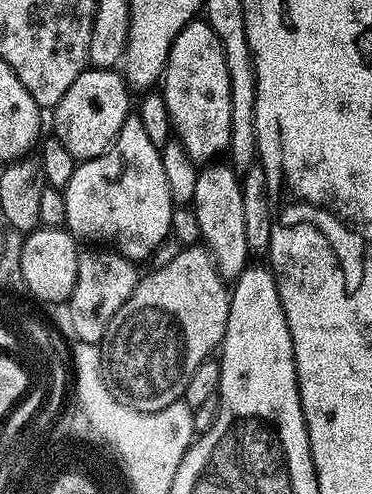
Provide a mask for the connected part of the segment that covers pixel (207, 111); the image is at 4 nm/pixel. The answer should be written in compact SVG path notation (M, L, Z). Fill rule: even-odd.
M194 19L181 29L169 52L163 74L165 110L172 136L194 163L209 163L231 143L231 79L219 35L204 19Z

